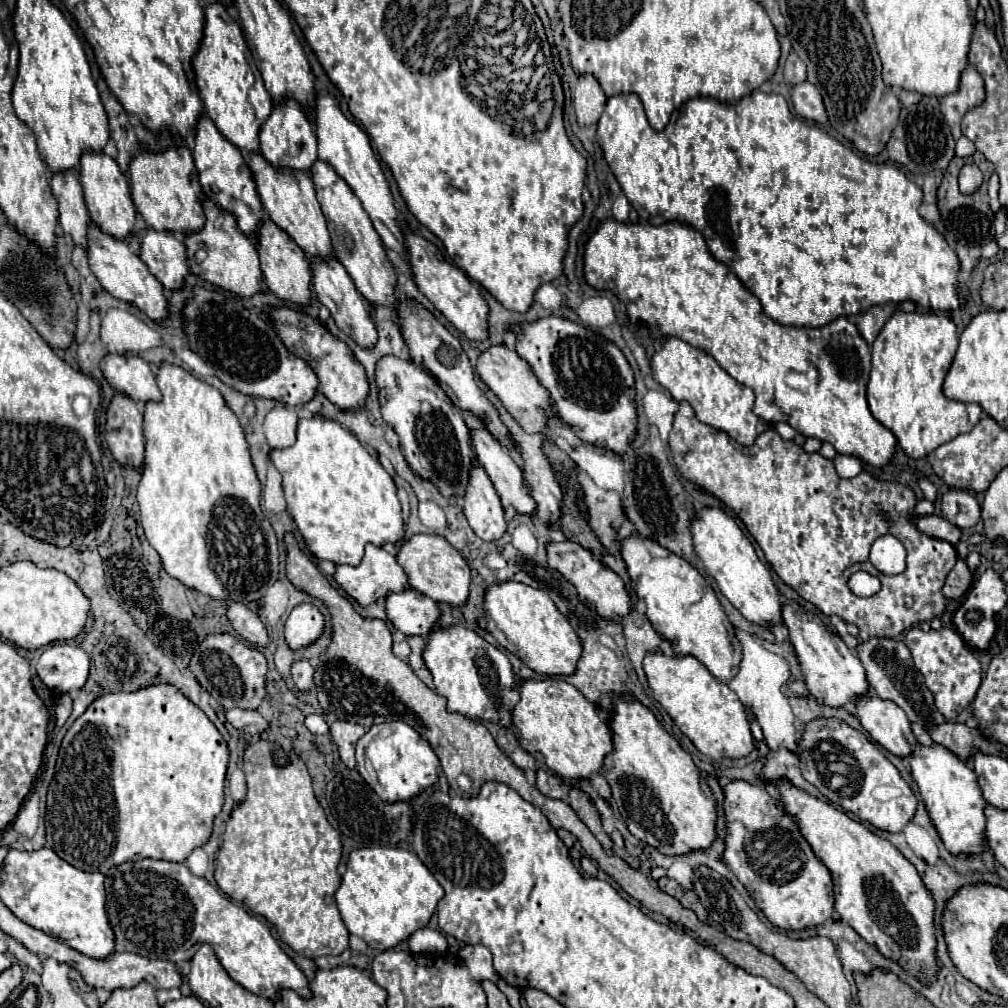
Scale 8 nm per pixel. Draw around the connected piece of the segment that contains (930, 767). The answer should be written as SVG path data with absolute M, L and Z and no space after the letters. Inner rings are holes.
M918 745L918 749L914 749L914 755L910 757L910 765L912 777L926 803L930 819L938 829L940 839L944 841L944 847L952 855L964 853L968 857L976 857L984 853L988 849L988 841L984 837L986 801L982 799L982 789L974 769L954 757L948 749L942 749L942 745Z

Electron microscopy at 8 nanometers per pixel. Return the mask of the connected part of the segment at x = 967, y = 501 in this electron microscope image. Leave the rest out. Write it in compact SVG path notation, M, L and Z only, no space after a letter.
M950 489L940 497L942 517L960 529L968 529L980 519L978 499L970 491Z

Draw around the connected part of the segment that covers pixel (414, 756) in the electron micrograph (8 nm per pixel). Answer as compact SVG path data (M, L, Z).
M404 721L374 725L366 735L362 735L356 745L356 769L386 803L408 801L438 781L438 757Z

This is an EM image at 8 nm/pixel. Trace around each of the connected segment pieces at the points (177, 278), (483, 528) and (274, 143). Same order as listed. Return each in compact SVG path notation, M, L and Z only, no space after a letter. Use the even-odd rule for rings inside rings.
M142 229L138 231L138 241L140 241L140 249L142 249L142 261L150 267L150 273L170 291L182 289L186 283L186 277L190 275L190 267L188 267L188 255L186 255L186 243L182 235L174 235L168 231L154 231L154 229Z
M474 463L474 473L470 473L470 485L466 487L464 515L474 533L484 541L498 541L506 533L508 525L500 497L478 463Z
M286 101L284 105L274 105L272 115L262 125L260 131L260 151L266 161L276 169L298 169L310 173L312 165L318 161L318 139L316 131L306 119L306 113L300 109L298 103Z

